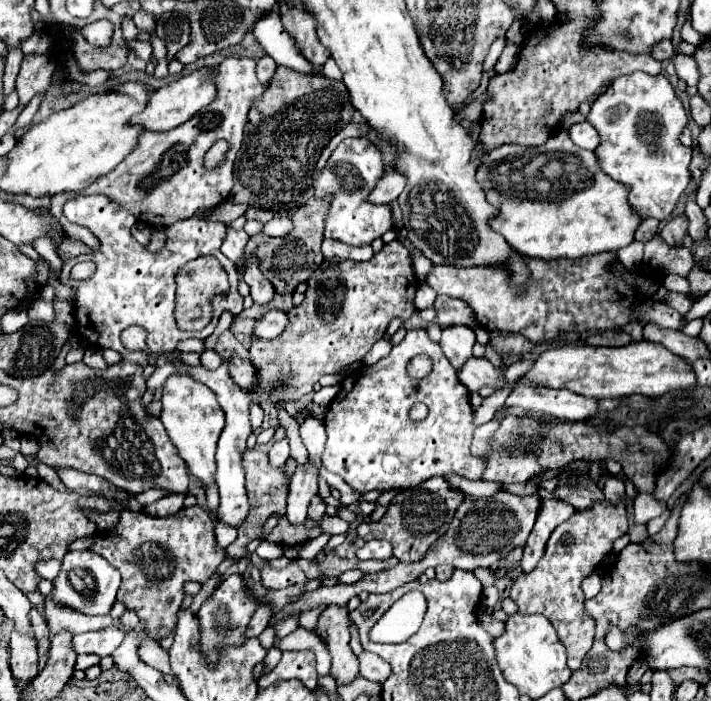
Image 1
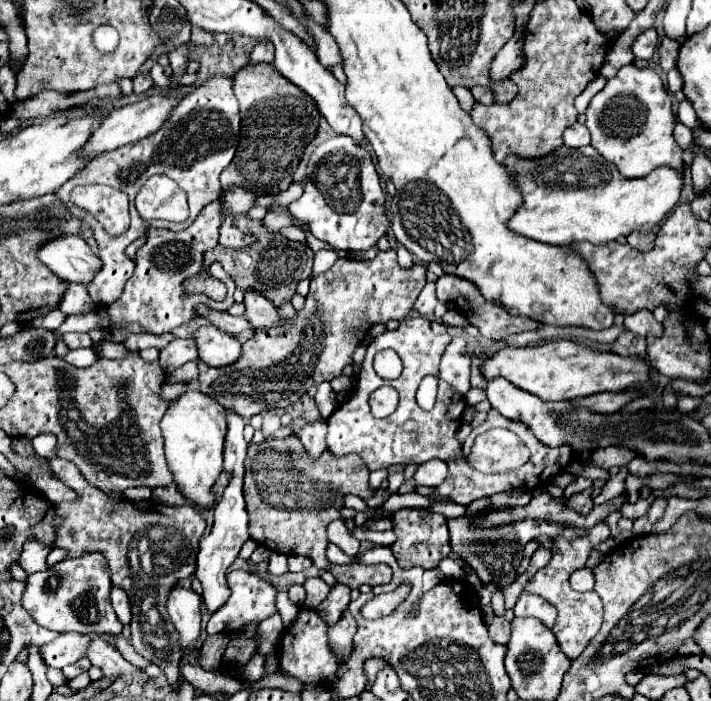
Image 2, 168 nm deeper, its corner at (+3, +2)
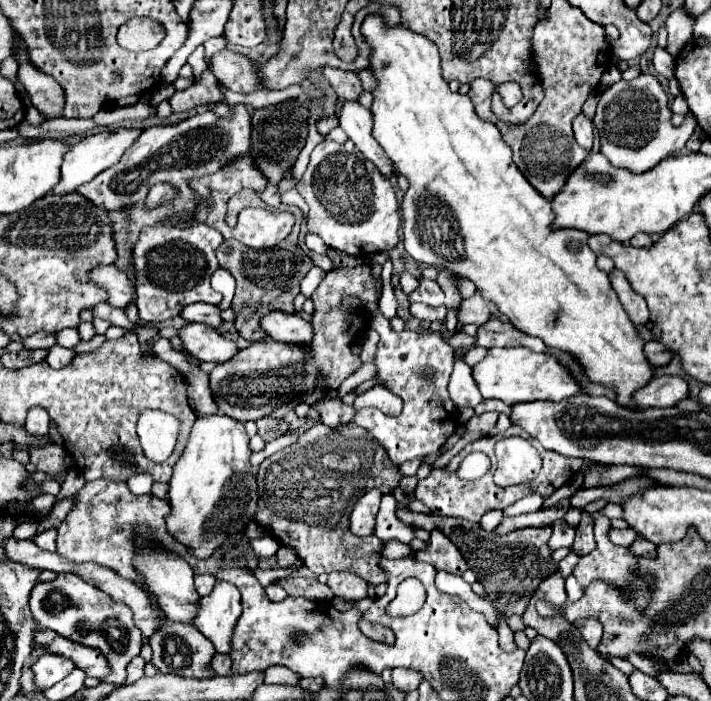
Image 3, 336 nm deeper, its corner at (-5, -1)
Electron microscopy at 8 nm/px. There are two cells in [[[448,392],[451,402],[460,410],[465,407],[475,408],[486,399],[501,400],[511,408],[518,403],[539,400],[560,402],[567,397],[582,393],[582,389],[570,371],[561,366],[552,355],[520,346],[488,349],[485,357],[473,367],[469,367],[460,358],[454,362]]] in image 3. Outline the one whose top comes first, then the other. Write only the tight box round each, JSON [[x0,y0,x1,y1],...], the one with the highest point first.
[[471,346,582,408],[448,358,483,410]]

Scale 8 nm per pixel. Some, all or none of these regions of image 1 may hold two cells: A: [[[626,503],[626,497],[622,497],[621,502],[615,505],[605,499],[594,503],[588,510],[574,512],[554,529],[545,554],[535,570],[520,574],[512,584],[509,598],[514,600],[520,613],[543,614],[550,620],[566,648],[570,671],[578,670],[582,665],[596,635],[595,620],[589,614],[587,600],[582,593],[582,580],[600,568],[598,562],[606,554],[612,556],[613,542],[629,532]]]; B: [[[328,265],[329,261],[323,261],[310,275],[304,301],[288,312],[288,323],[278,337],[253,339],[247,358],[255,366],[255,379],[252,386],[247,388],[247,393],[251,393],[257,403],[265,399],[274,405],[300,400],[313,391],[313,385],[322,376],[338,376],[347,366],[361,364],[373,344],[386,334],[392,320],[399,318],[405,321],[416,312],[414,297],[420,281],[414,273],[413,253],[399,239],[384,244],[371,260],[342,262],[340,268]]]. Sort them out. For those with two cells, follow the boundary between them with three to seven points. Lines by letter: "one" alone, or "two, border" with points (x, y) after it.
A: one
B: one

